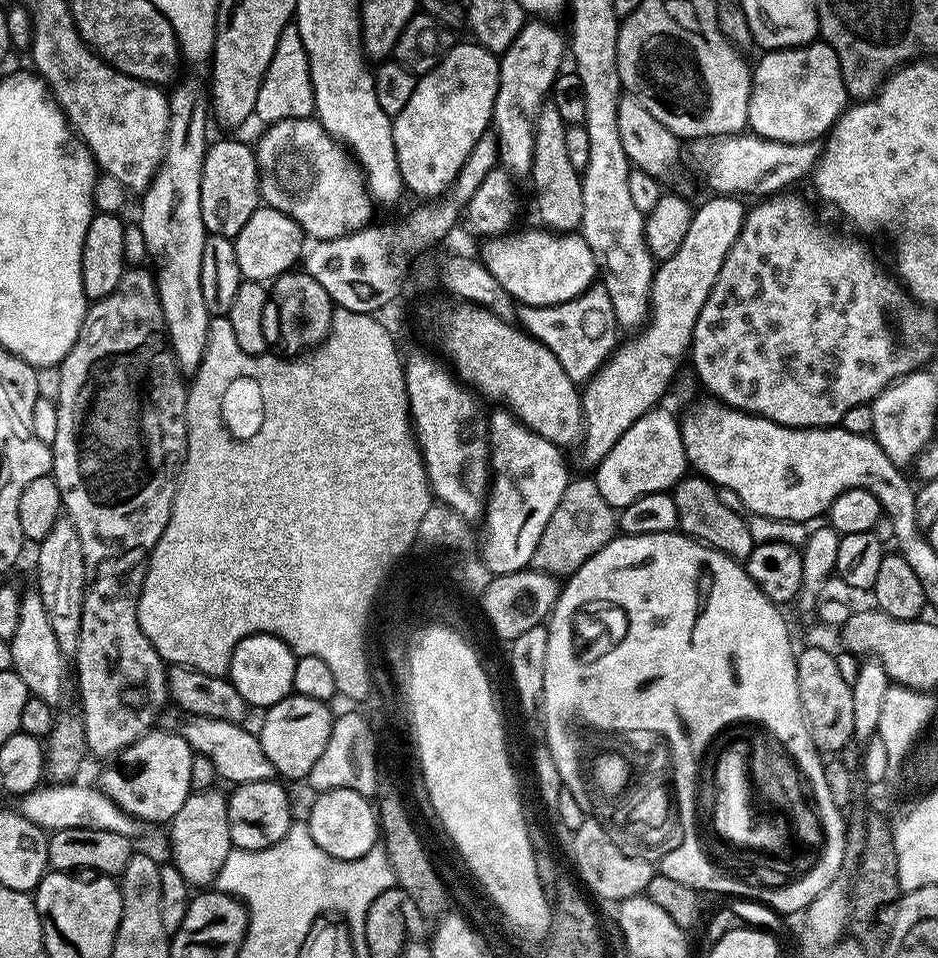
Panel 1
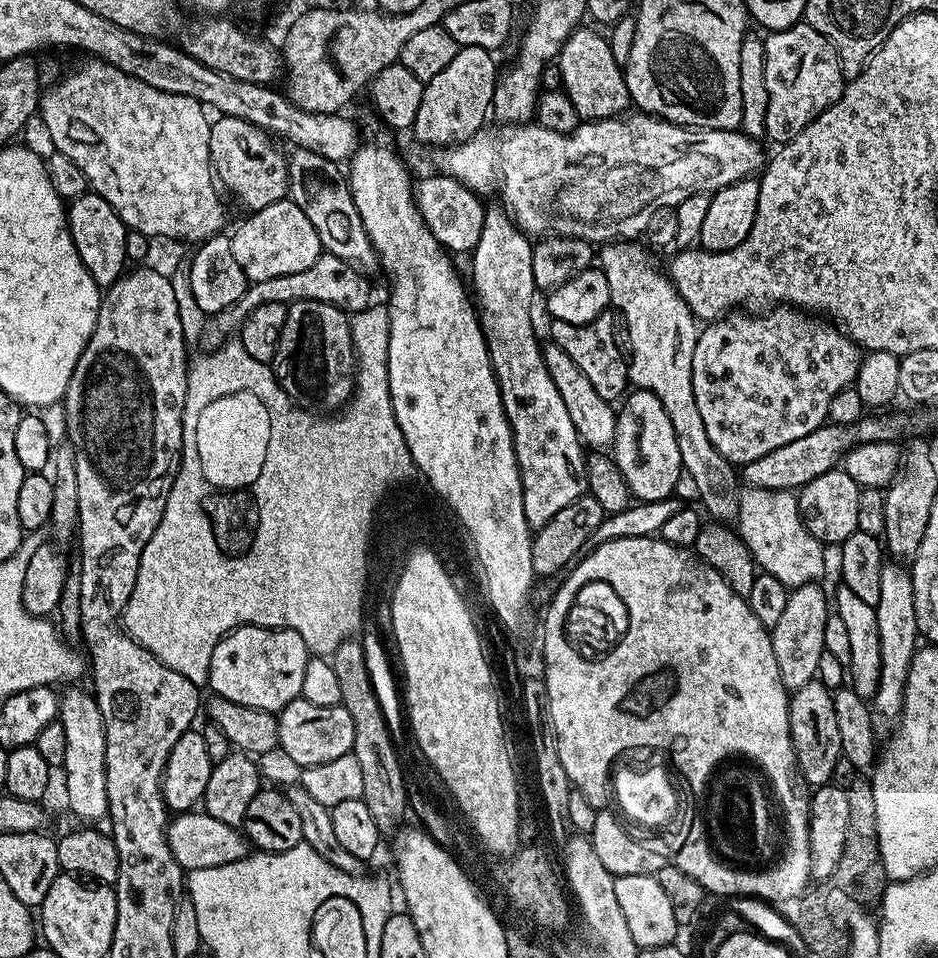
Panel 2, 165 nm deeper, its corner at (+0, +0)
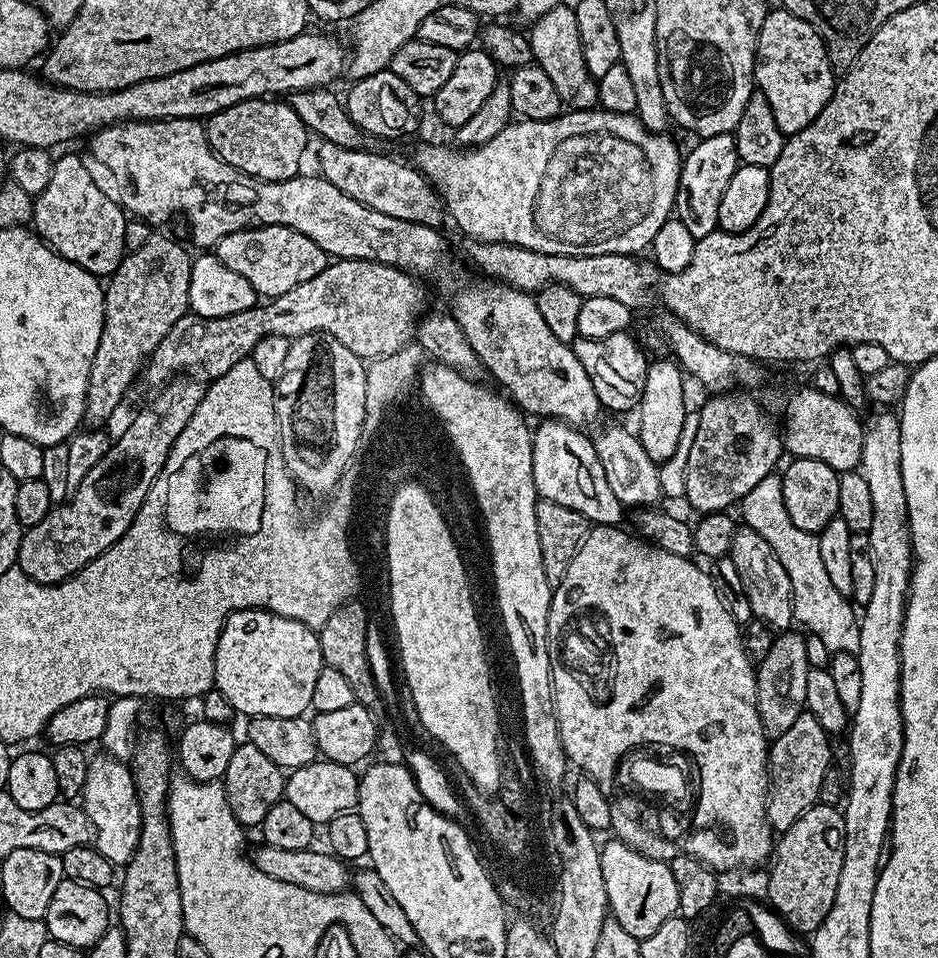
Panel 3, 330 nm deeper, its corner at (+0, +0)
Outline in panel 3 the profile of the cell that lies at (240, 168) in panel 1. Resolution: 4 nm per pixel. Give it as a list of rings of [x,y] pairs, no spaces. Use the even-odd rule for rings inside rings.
[[[280,98],[240,101],[207,117],[210,146],[230,166],[259,180],[289,180],[301,175],[300,163],[304,160],[310,133],[291,103],[282,101]]]

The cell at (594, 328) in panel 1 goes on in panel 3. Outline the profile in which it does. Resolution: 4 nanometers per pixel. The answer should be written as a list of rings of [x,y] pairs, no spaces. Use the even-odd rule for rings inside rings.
[[[631,331],[610,334],[610,338],[591,340],[580,336],[571,343],[578,362],[582,362],[582,370],[590,378],[594,390],[598,394],[601,405],[612,412],[628,412],[637,407],[640,395],[646,386],[646,374],[650,363],[649,357],[644,357],[642,349],[636,345]]]

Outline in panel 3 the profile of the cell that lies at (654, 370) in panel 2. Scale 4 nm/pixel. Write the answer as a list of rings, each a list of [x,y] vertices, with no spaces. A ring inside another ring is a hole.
[[[747,526],[737,527],[732,545],[728,548],[728,557],[734,562],[738,574],[734,577],[735,583],[744,591],[746,602],[750,602],[753,617],[767,624],[773,630],[788,630],[793,627],[792,598],[790,577],[778,562],[778,554],[770,550],[770,542],[758,534],[758,530]]]

